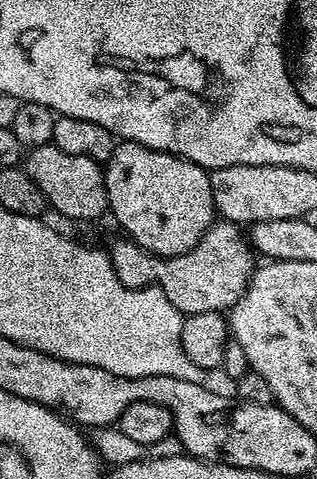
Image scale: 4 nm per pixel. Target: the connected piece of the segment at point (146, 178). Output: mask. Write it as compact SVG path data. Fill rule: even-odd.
M120 140L108 163L103 165L108 212L124 227L123 235L156 256L177 256L194 250L206 234L206 230L217 219L214 198L210 194L209 169L198 166L174 152L159 152L133 140Z

